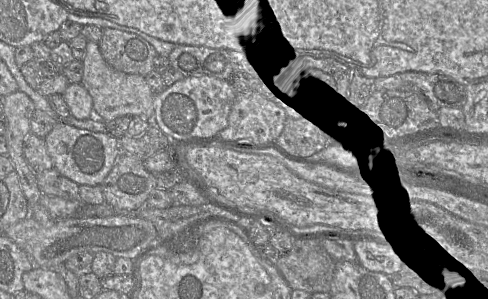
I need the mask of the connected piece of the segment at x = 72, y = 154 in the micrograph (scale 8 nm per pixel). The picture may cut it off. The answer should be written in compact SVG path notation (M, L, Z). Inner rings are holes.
M59 120L44 138L53 167L78 185L101 185L121 154L119 138L108 132L93 132Z

